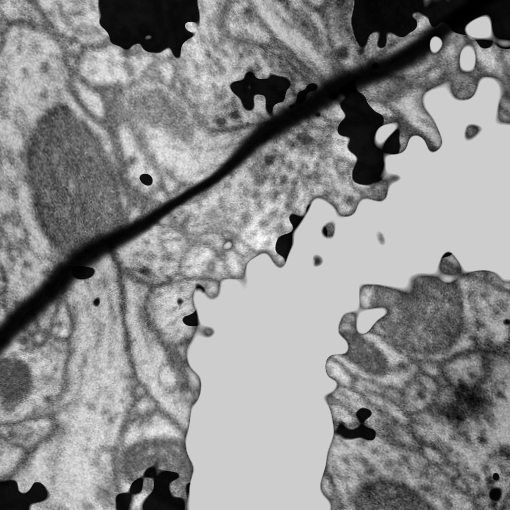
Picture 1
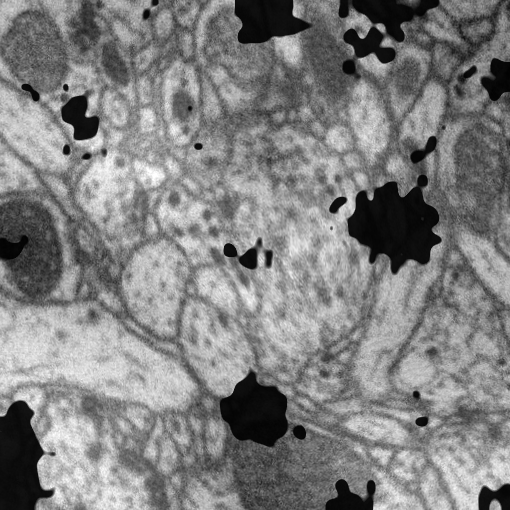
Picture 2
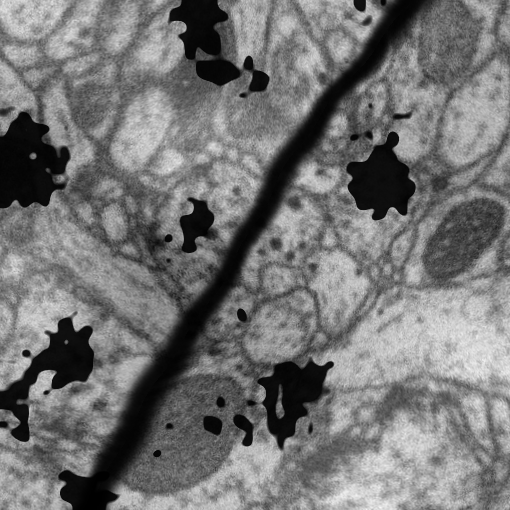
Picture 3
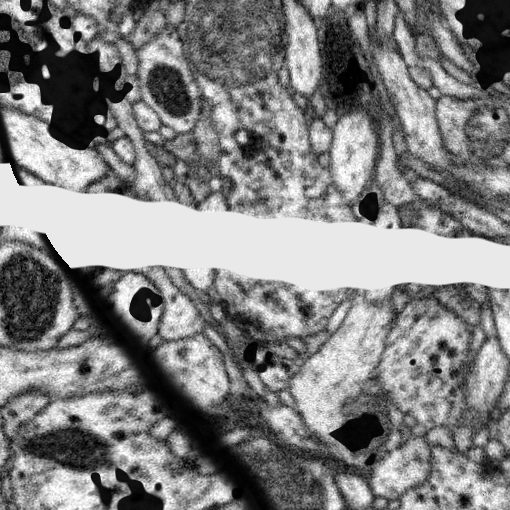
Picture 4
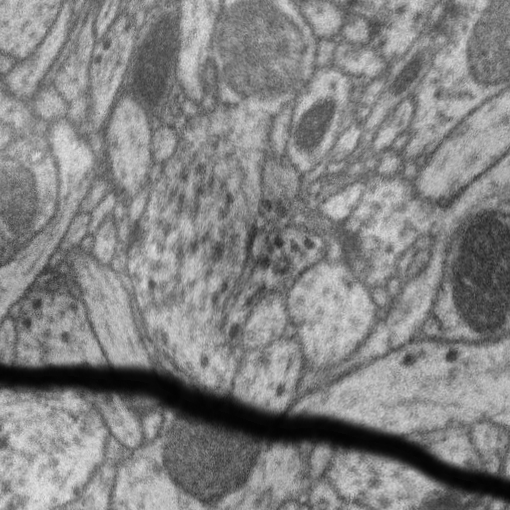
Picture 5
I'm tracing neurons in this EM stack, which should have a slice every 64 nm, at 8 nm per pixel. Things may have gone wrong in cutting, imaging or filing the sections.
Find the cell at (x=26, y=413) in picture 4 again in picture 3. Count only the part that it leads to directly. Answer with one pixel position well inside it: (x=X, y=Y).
(x=472, y=408)

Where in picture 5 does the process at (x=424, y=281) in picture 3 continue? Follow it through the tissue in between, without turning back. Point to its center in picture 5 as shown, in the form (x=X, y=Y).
(x=488, y=284)

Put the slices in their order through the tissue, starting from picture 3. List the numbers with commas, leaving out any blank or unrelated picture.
3, 2, 5, 1, 4

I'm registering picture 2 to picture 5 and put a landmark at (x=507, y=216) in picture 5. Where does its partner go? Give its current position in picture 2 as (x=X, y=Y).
(x=0, y=200)

